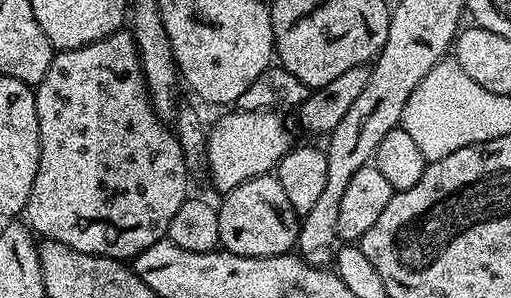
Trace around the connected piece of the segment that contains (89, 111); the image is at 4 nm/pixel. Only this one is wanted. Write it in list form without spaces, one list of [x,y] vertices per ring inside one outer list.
[[[118,31],[107,35],[102,41],[96,41],[78,49],[63,49],[54,52],[51,67],[47,67],[47,75],[43,75],[43,79],[35,86],[35,92],[41,154],[39,155],[39,167],[35,171],[35,183],[31,183],[31,195],[27,199],[23,214],[24,220],[34,234],[41,239],[63,243],[75,251],[94,253],[96,257],[116,257],[118,259],[138,257],[147,247],[162,240],[171,225],[171,219],[174,218],[185,199],[190,196],[189,173],[185,170],[187,162],[174,130],[157,116],[157,110],[153,108],[153,103],[149,99],[149,89],[145,86],[139,51],[132,32]]]

